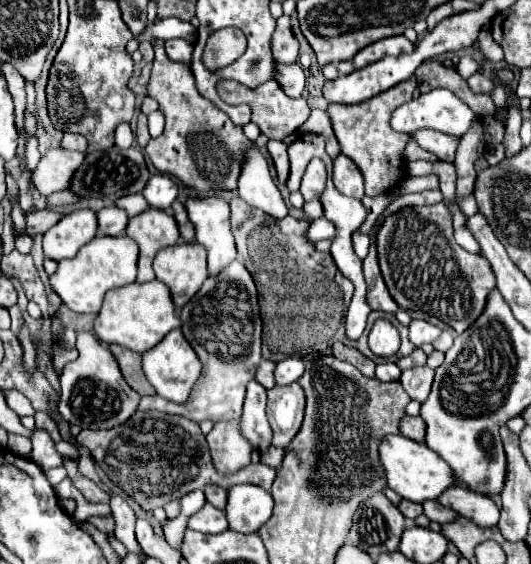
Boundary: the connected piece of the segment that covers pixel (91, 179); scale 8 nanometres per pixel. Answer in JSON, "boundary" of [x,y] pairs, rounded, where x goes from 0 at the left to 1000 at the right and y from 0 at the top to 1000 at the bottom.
{"boundary":[[[220,259],[194,266],[194,270],[175,270],[160,277],[160,287],[145,298],[145,305],[134,316],[130,337],[149,348],[149,351],[190,351],[202,358],[217,358],[239,344],[266,340],[281,319],[281,301],[273,294],[269,273],[262,262],[243,262],[243,266],[224,266]]]}

